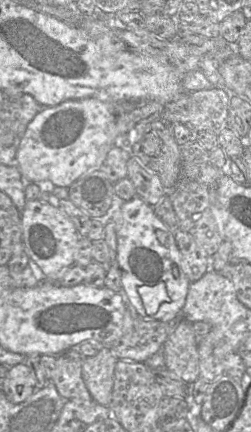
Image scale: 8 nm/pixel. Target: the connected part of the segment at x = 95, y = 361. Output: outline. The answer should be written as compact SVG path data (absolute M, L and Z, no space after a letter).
M101 347L93 357L84 358L82 377L93 401L108 406L112 399L115 364L118 359L110 348Z

